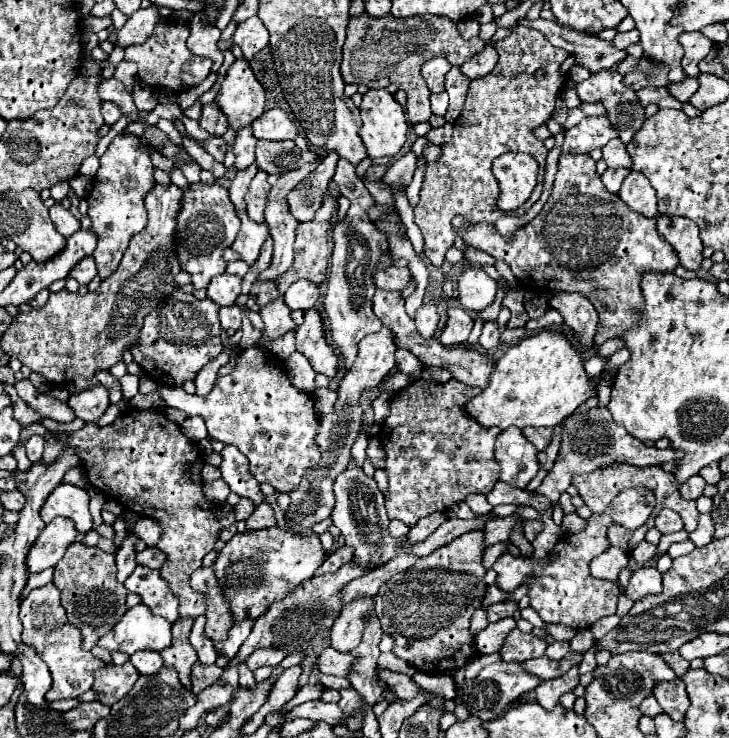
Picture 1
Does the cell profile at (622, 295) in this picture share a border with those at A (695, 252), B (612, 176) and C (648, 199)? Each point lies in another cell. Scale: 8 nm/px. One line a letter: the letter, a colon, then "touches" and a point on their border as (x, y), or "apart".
A: touches (667, 240)
B: touches (606, 187)
C: touches (633, 210)

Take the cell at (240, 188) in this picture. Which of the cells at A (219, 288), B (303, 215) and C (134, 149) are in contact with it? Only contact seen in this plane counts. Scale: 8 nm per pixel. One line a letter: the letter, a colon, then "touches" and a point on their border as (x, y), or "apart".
A: apart
B: apart
C: apart

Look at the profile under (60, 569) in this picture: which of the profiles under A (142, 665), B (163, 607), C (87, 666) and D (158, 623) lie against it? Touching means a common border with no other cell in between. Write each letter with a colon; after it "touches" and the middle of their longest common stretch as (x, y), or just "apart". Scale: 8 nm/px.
A: apart
B: touches (132, 592)
C: touches (67, 618)
D: touches (118, 621)

